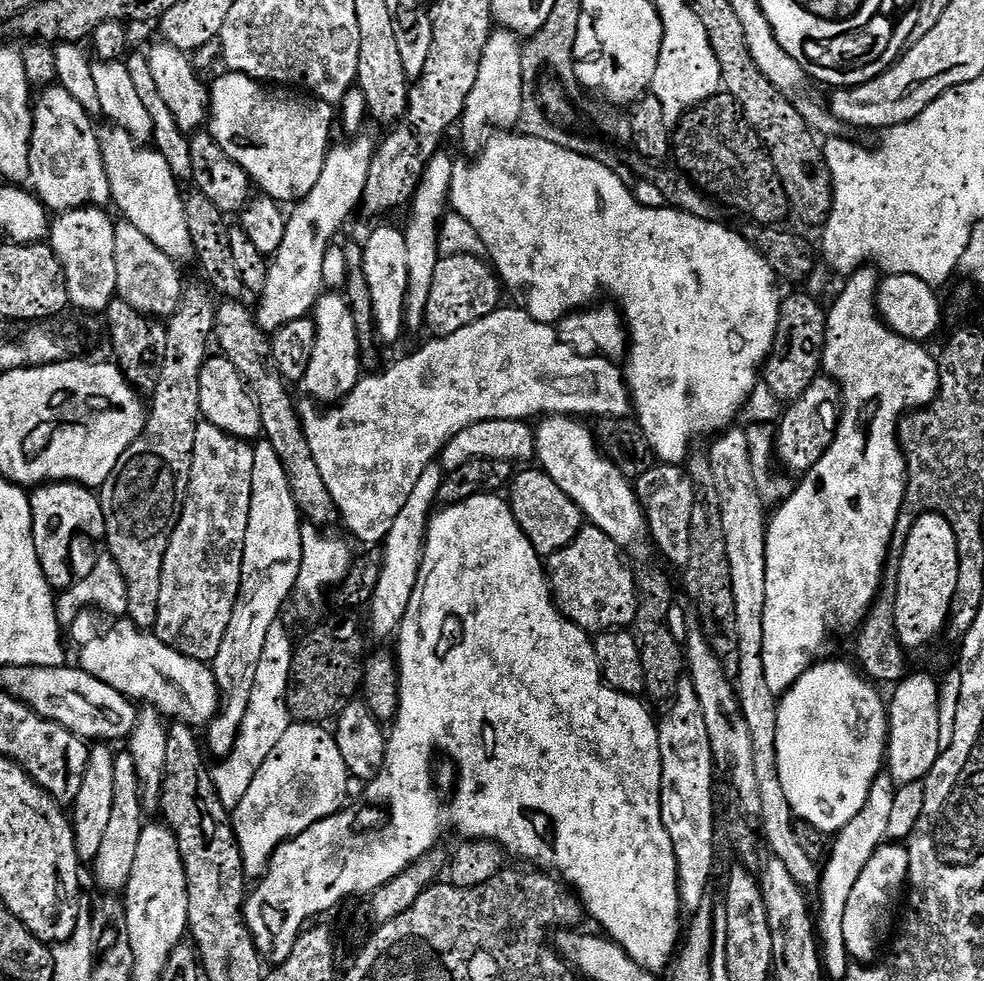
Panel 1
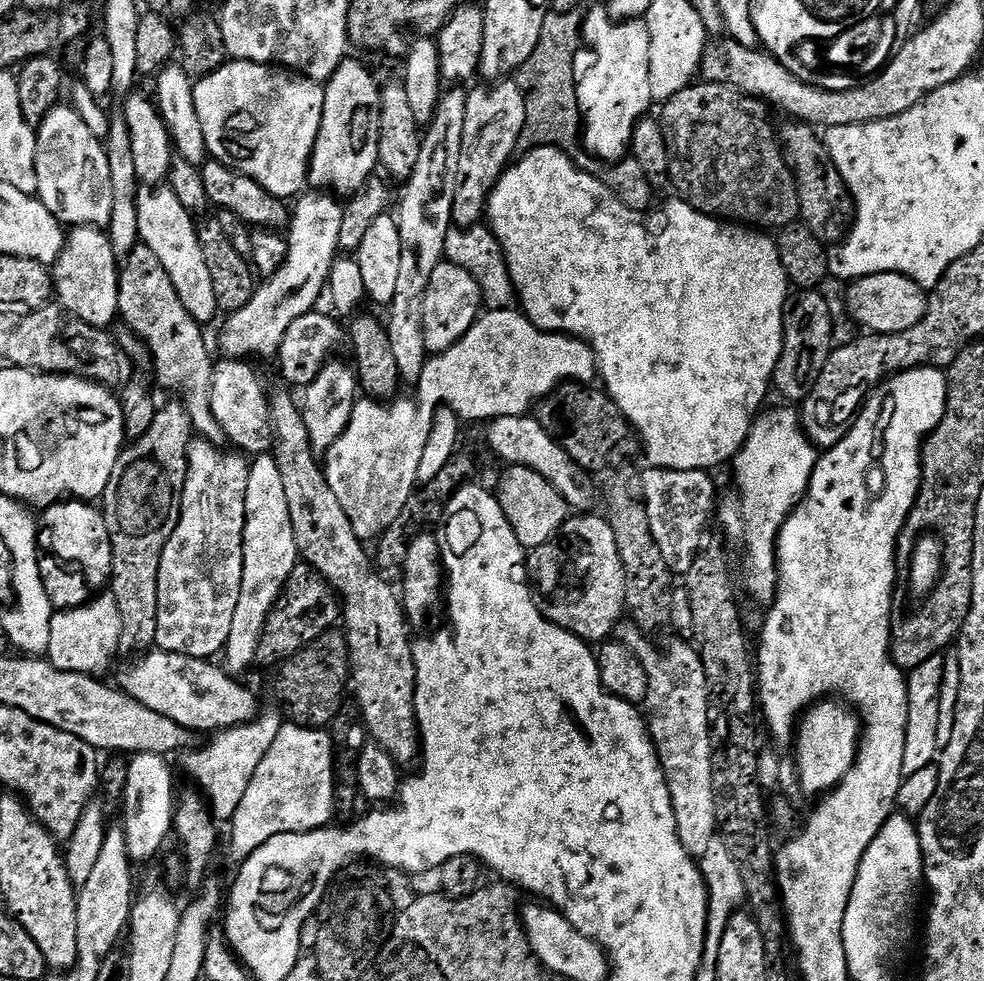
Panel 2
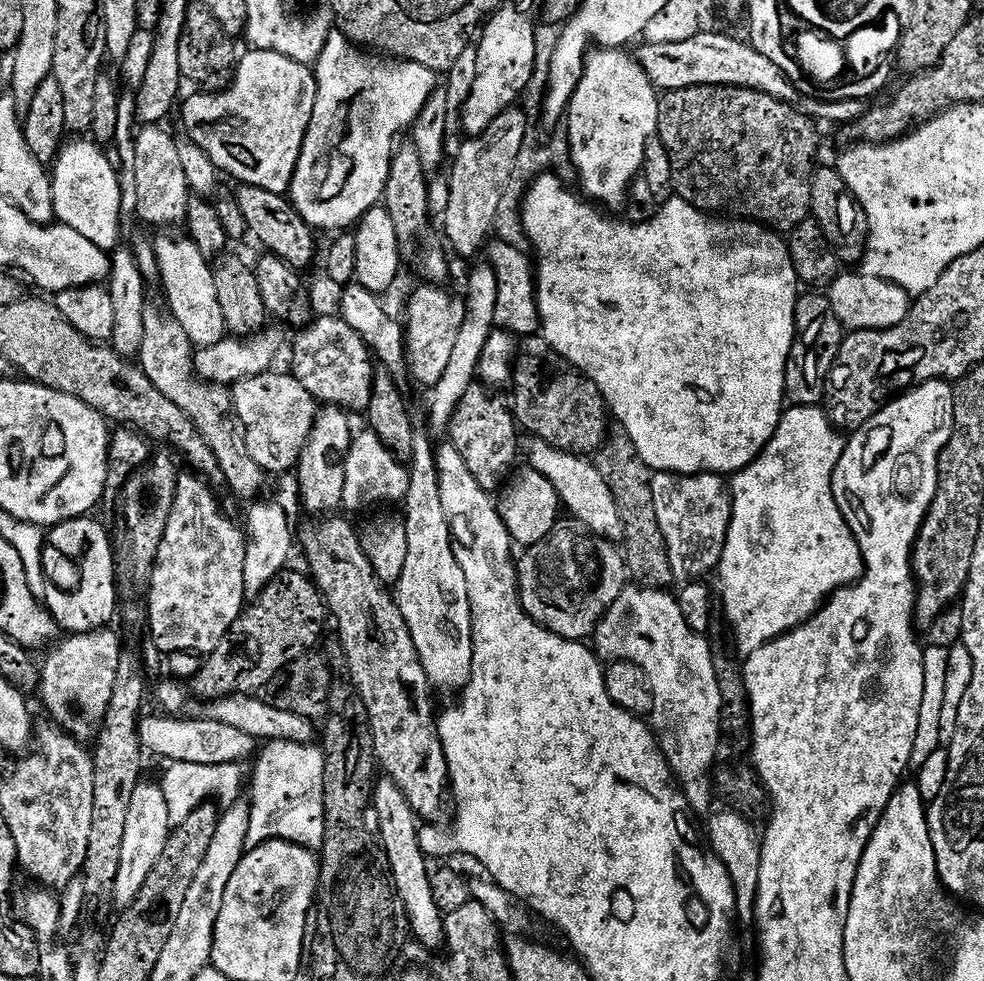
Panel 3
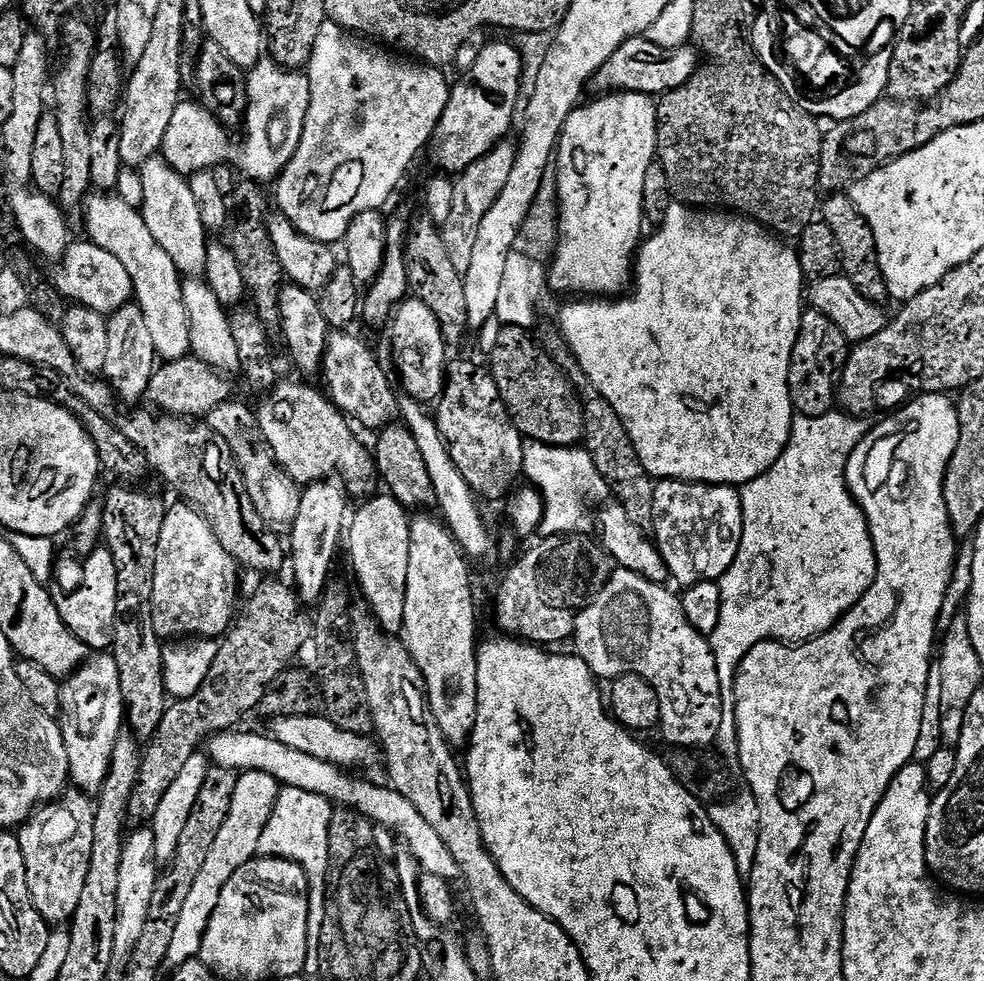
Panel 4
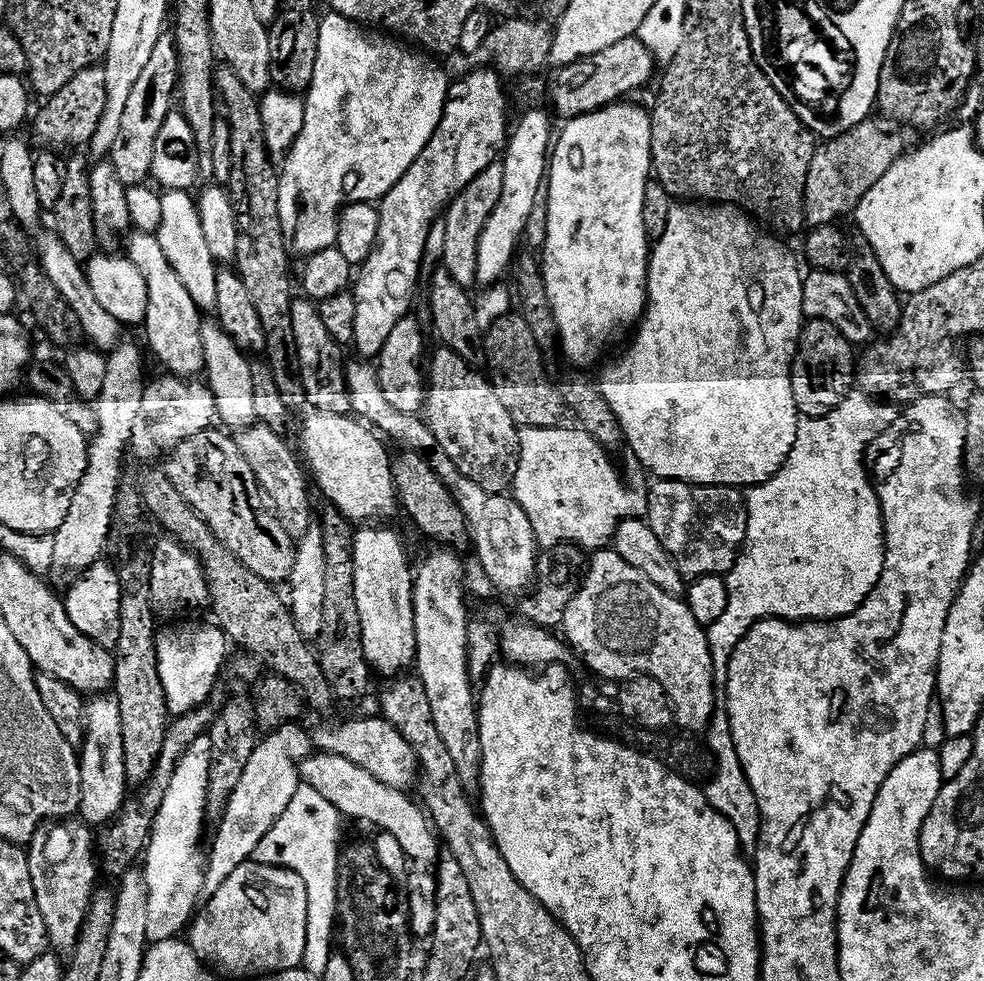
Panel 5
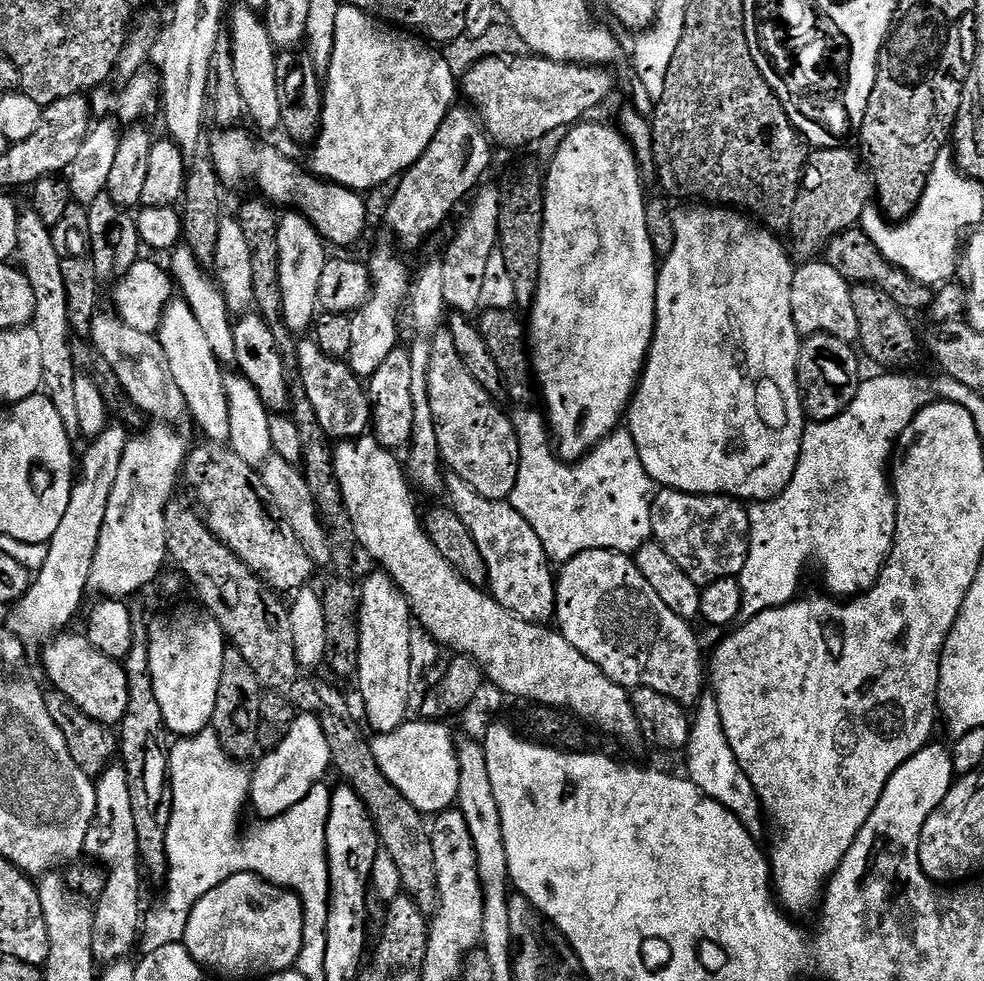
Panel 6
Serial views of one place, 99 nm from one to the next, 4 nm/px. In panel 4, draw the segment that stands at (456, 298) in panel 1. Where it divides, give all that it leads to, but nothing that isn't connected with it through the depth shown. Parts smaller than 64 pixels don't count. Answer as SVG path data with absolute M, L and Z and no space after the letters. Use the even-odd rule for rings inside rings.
M405 298L396 305L396 310L390 317L391 324L388 340L392 343L392 364L400 375L399 387L403 395L421 402L439 401L446 375L446 359L444 360L446 341L438 326L438 320L426 307L426 302Z

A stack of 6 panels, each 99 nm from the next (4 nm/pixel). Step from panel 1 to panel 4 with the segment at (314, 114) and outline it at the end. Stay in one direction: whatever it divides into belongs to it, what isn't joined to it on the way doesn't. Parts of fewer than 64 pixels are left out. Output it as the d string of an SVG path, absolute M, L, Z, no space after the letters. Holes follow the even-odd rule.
M270 58L261 59L247 77L248 108L242 125L244 141L232 144L229 129L207 108L199 103L182 102L170 117L159 150L159 155L171 168L189 177L194 172L211 170L216 164L227 162L241 177L252 182L275 181L279 177L300 145L306 114L310 110L310 82L303 71L279 68Z

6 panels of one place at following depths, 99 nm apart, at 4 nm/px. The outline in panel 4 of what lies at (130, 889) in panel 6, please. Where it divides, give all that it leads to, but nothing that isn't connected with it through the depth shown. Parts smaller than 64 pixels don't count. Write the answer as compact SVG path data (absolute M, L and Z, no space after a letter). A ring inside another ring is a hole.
M111 654L93 655L63 681L60 710L66 758L70 758L68 775L71 783L85 794L99 793L110 770L114 746L126 724L122 682L118 682L118 662L114 662Z

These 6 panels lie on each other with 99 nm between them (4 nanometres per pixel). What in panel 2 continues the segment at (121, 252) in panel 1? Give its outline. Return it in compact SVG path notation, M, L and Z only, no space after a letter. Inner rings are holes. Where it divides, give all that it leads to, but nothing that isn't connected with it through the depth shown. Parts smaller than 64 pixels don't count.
M143 242L137 243L135 250L123 257L118 306L119 319L124 320L127 328L150 350L159 387L161 384L180 395L177 396L179 403L190 414L193 433L211 444L227 445L228 435L222 426L218 426L218 418L214 418L214 410L210 406L214 359L204 341L205 329L190 318L190 312L182 306L182 298L178 298L178 290L174 290L174 282L170 282L170 274L166 274L166 266L162 266L154 250Z

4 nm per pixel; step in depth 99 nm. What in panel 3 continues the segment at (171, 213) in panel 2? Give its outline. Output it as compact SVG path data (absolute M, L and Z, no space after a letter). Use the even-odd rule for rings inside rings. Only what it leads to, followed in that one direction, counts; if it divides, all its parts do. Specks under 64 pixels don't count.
M187 235L160 236L154 240L156 265L160 268L159 283L164 283L168 295L167 311L186 330L186 338L197 349L214 346L226 336L222 309L218 303L218 289L214 286L213 265L194 246Z

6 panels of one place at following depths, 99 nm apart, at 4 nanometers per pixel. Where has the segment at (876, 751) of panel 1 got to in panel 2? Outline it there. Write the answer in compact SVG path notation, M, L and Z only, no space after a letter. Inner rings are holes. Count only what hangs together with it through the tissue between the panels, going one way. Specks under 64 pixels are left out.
M820 702L809 708L799 721L794 737L796 772L800 775L800 784L806 791L819 794L831 792L856 765L862 735L860 717L851 707L840 702L828 703L832 702Z

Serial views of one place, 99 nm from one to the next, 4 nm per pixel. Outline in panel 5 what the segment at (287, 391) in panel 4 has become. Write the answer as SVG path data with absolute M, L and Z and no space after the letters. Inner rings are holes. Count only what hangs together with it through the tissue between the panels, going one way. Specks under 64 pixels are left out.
M308 410L304 416L299 448L303 463L315 487L317 484L321 494L328 499L327 503L338 509L347 520L376 522L379 516L388 516L392 511L397 511L393 457L388 456L383 443L385 441L367 423L351 415L339 416Z

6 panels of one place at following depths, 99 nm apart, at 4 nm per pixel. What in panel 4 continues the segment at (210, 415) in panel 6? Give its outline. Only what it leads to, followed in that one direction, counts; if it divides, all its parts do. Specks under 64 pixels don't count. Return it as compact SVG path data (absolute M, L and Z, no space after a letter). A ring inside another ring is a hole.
M92 194L84 201L82 217L84 216L84 224L88 227L87 239L91 243L102 246L102 250L110 250L110 254L114 254L114 258L118 258L118 262L122 262L122 266L126 266L126 272L130 274L132 282L135 303L139 304L142 314L146 314L146 326L154 338L157 357L164 362L182 360L192 350L186 302L182 298L184 289L182 273L174 266L174 258L170 258L170 254L166 254L166 250L162 250L162 246L158 246L158 242L154 242L154 234L150 234L150 230L146 230L146 222L139 211L135 207L131 208L122 197L112 195L116 194Z

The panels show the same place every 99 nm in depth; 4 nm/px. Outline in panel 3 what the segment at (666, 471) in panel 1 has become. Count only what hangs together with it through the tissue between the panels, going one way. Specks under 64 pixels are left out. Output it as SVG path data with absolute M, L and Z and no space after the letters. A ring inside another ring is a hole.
M657 472L652 477L652 505L658 530L666 542L672 575L680 582L696 582L715 569L722 550L730 518L732 498L719 475L702 472L681 476L674 472Z

